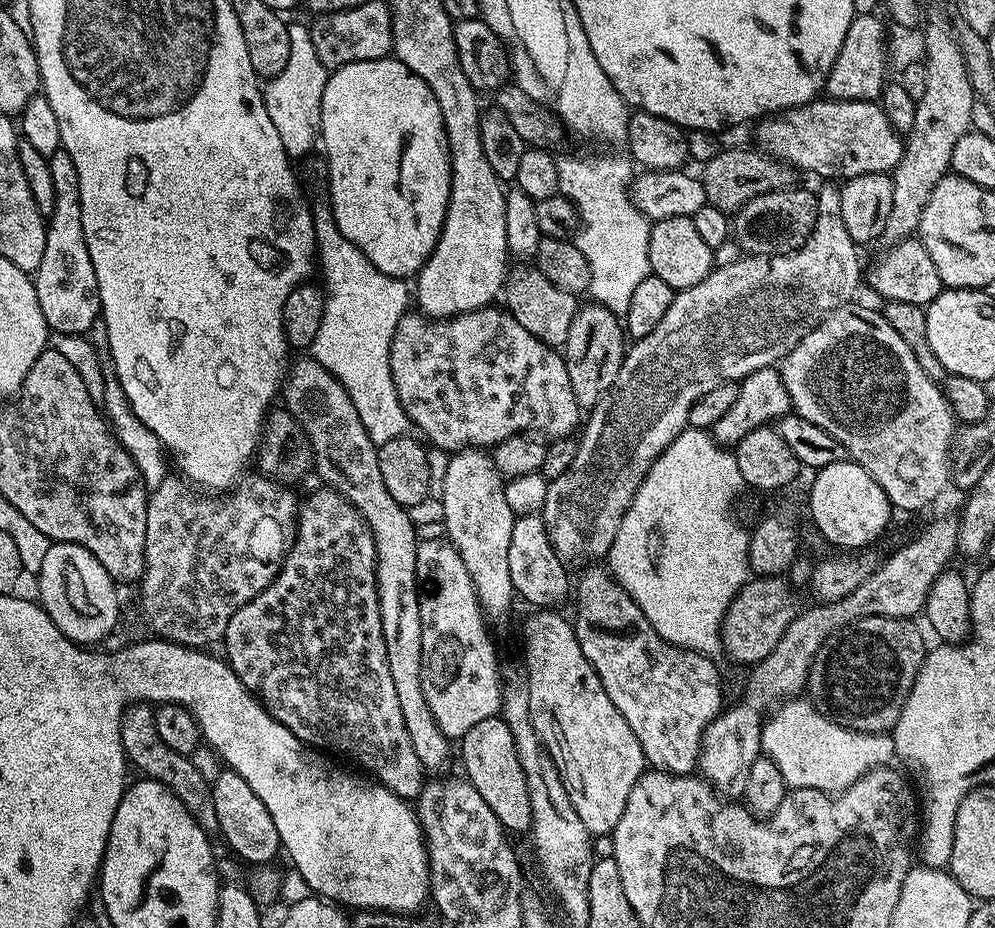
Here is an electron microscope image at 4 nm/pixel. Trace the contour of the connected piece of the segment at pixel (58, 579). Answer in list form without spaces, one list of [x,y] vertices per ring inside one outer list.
[[[52,542],[42,561],[38,575],[40,581],[39,603],[48,617],[70,638],[81,646],[96,646],[116,628],[120,620],[120,596],[116,593],[117,581],[111,574],[80,544],[61,544]]]

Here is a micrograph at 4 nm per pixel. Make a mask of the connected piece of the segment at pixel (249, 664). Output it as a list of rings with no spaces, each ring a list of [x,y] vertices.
[[[327,486],[317,487],[317,492],[312,492],[308,497],[303,497],[296,514],[296,540],[288,552],[280,573],[246,606],[242,606],[228,620],[224,631],[222,647],[223,655],[229,666],[238,674],[242,686],[250,690],[253,696],[263,704],[264,709],[274,717],[290,734],[300,739],[301,744],[323,750],[333,757],[345,756],[353,760],[357,769],[371,774],[379,783],[386,785],[394,794],[403,800],[412,802],[419,796],[426,783],[426,769],[418,762],[418,754],[414,754],[414,746],[410,742],[410,734],[406,730],[406,718],[402,718],[402,706],[398,706],[398,694],[394,690],[394,678],[390,678],[390,666],[386,662],[386,638],[382,634],[382,614],[378,604],[378,586],[376,585],[376,547],[372,532],[366,526],[362,514],[358,514],[356,507],[342,494]]]

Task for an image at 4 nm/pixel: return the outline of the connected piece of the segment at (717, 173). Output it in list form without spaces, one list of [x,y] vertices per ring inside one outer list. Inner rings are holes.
[[[752,146],[749,148],[725,147],[714,158],[710,158],[710,162],[702,165],[702,172],[704,172],[702,181],[707,203],[718,206],[718,210],[729,214],[739,212],[742,206],[746,206],[746,202],[762,194],[787,189],[793,183],[792,175],[794,175],[789,165]]]

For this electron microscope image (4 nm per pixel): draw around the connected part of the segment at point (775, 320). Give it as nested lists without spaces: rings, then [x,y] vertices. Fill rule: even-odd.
[[[836,186],[824,187],[828,188],[819,189],[818,192],[814,230],[810,234],[808,241],[798,251],[787,252],[781,256],[749,256],[744,254],[741,255],[738,262],[734,262],[734,266],[713,267],[710,275],[702,278],[702,282],[698,282],[698,286],[679,289],[674,302],[670,302],[670,310],[666,310],[665,316],[662,317],[662,322],[658,322],[658,326],[654,326],[654,330],[650,330],[650,334],[646,334],[646,338],[635,341],[625,351],[624,361],[618,370],[618,378],[614,378],[614,386],[610,386],[610,390],[606,390],[604,397],[587,413],[586,423],[578,436],[576,457],[574,462],[570,462],[570,470],[566,470],[566,474],[554,478],[546,490],[546,502],[542,509],[542,515],[546,522],[546,534],[558,554],[558,558],[563,560],[565,565],[572,566],[575,560],[600,562],[607,557],[610,546],[614,542],[614,534],[618,534],[618,526],[622,526],[622,518],[626,514],[630,502],[634,502],[634,494],[638,490],[642,478],[646,478],[650,466],[664,453],[666,446],[670,446],[670,442],[674,440],[678,433],[688,427],[690,406],[694,406],[694,402],[698,402],[698,398],[702,398],[702,394],[710,394],[710,390],[714,390],[714,386],[722,386],[729,382],[739,382],[745,376],[754,374],[754,370],[773,367],[777,362],[784,359],[784,355],[787,352],[794,350],[794,346],[798,346],[800,339],[811,328],[821,324],[831,312],[845,307],[855,297],[852,295],[855,294],[856,287],[862,284],[860,256],[856,253],[859,252],[858,245],[853,242],[849,232],[846,231],[846,222],[842,222],[840,188]]]

